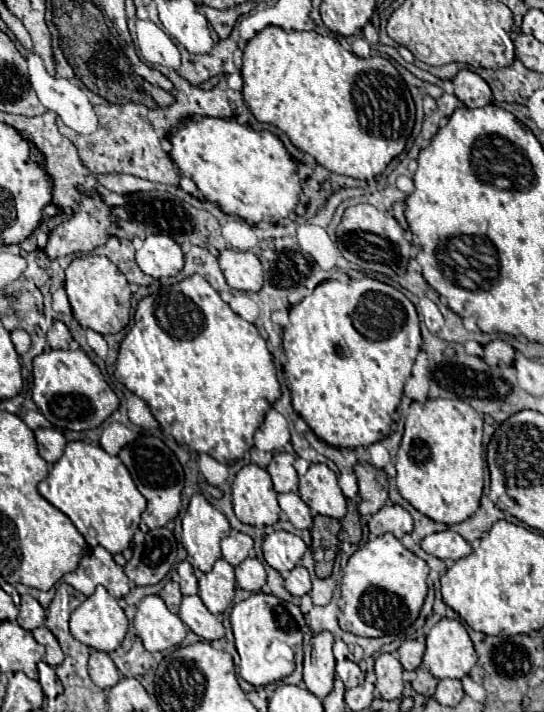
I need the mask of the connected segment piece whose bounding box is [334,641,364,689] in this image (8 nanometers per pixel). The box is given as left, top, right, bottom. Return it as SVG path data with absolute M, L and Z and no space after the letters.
M336 641L334 657L336 657L336 673L348 689L356 687L364 681L364 673L360 671L360 667L354 661L348 659L348 647L342 641Z

